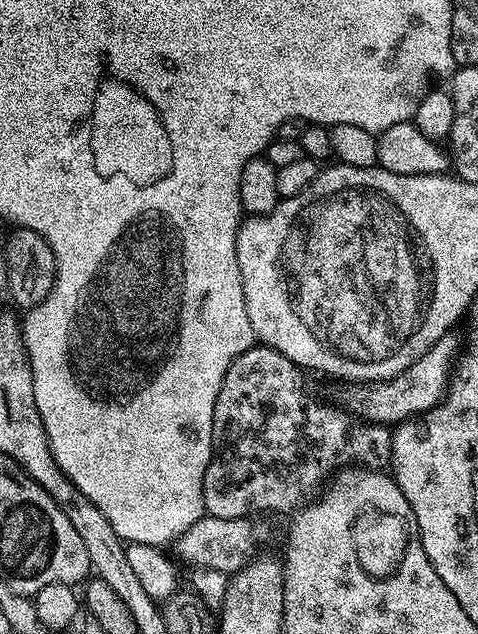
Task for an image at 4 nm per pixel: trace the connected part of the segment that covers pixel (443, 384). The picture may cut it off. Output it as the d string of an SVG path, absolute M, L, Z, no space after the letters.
M453 334L440 337L424 357L420 357L404 373L391 379L371 382L369 385L346 385L342 391L342 399L346 402L345 410L350 413L359 411L361 418L368 423L397 425L425 416L441 404L448 391L450 379L450 362L454 359L454 350L458 343Z

